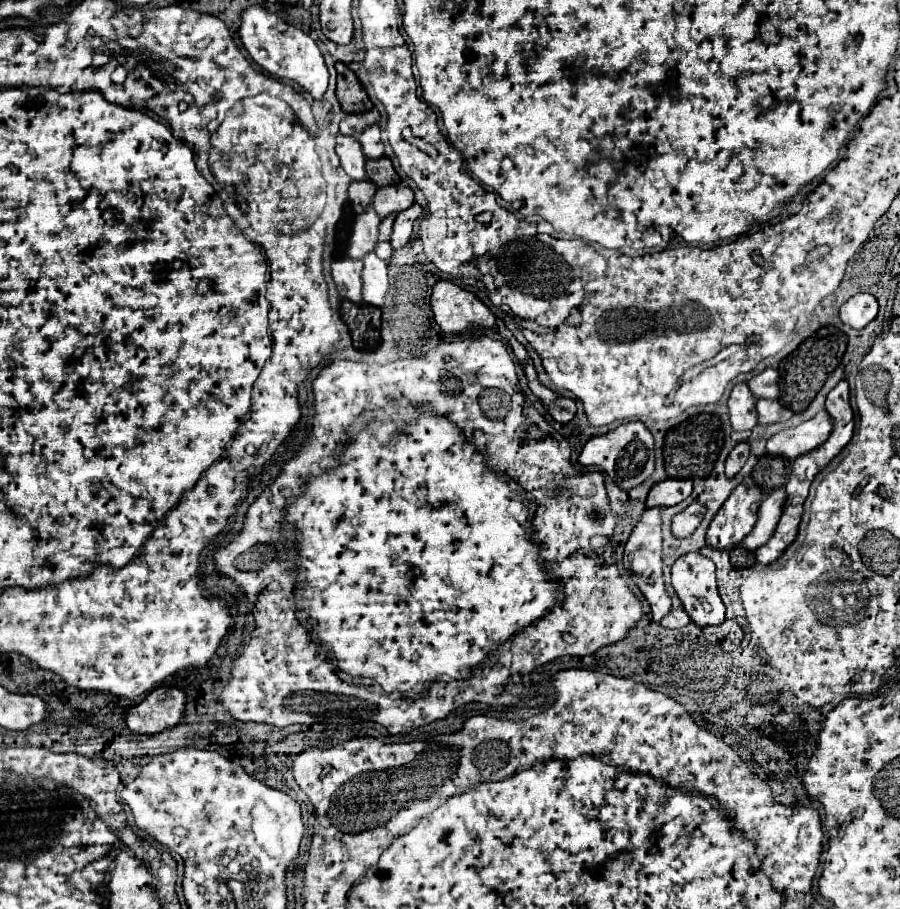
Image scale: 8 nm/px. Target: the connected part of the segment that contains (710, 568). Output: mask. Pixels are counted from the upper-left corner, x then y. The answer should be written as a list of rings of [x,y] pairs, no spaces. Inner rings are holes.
[[[687,553],[679,557],[673,565],[673,587],[683,603],[683,609],[689,613],[691,621],[697,625],[719,625],[725,621],[725,607],[715,583],[715,565],[701,553]]]

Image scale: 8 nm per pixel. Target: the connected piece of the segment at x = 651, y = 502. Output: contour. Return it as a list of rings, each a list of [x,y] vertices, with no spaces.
[[[665,479],[659,481],[647,497],[647,507],[671,507],[679,501],[687,499],[693,491],[693,483],[689,479]]]

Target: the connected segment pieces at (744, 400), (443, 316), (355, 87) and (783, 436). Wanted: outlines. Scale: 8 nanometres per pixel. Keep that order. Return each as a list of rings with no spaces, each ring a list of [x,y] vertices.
[[[739,383],[733,387],[729,397],[729,415],[731,425],[737,431],[747,431],[757,425],[757,409],[755,409],[755,397],[747,383]]]
[[[439,281],[431,289],[431,309],[435,323],[447,333],[463,333],[473,327],[495,325],[495,315],[471,291],[461,289],[451,281]]]
[[[337,63],[337,101],[345,113],[359,113],[373,107],[361,81],[345,63]]]
[[[823,409],[813,419],[805,421],[797,427],[783,429],[783,431],[775,433],[767,441],[767,451],[771,455],[783,455],[787,459],[795,459],[795,457],[819,447],[829,437],[831,427],[833,427],[831,417]]]

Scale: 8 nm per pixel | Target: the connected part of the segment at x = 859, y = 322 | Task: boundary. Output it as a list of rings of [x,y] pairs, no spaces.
[[[857,293],[841,307],[841,321],[853,329],[863,329],[869,325],[879,311],[879,303],[869,293]]]

